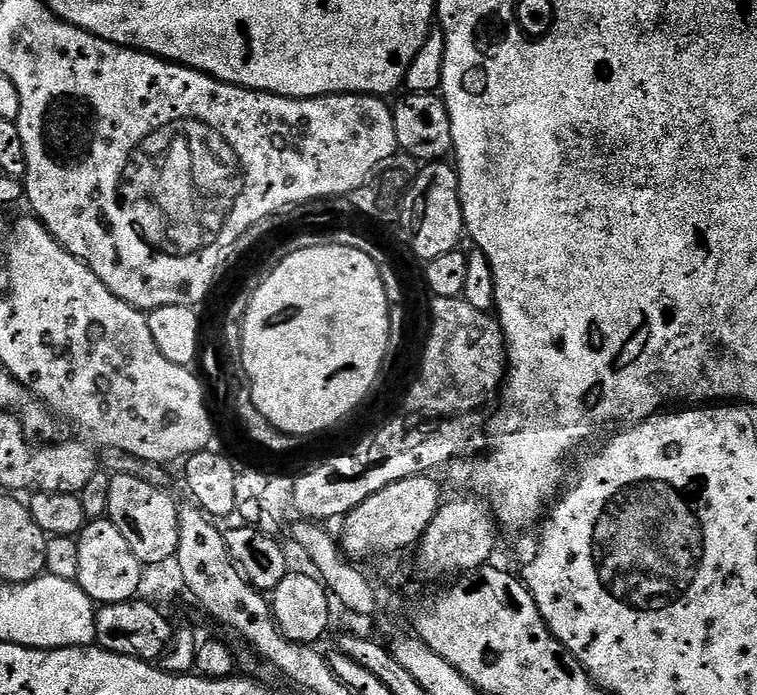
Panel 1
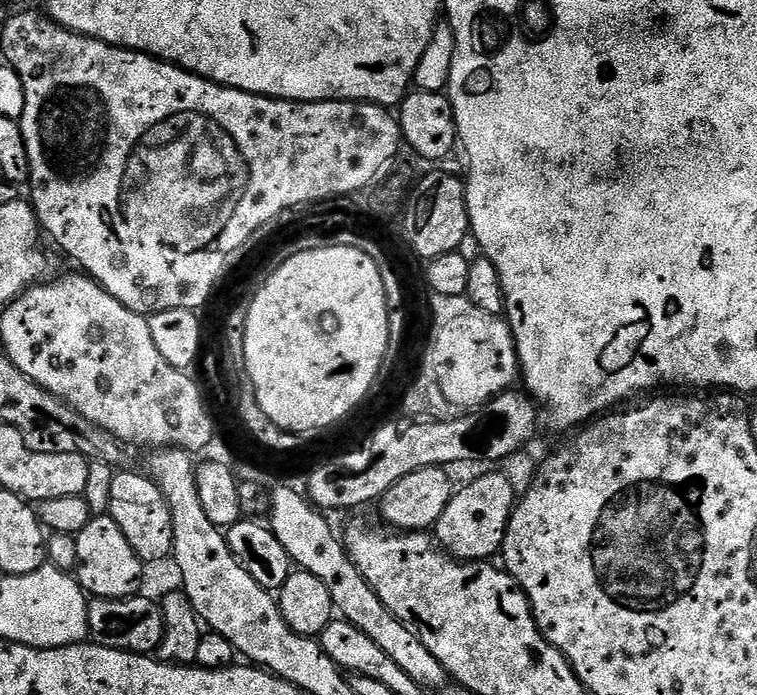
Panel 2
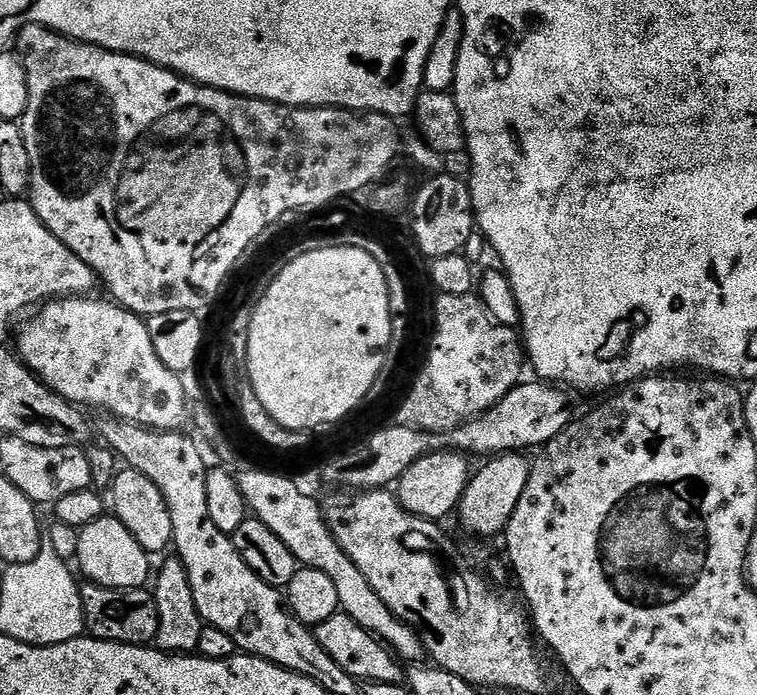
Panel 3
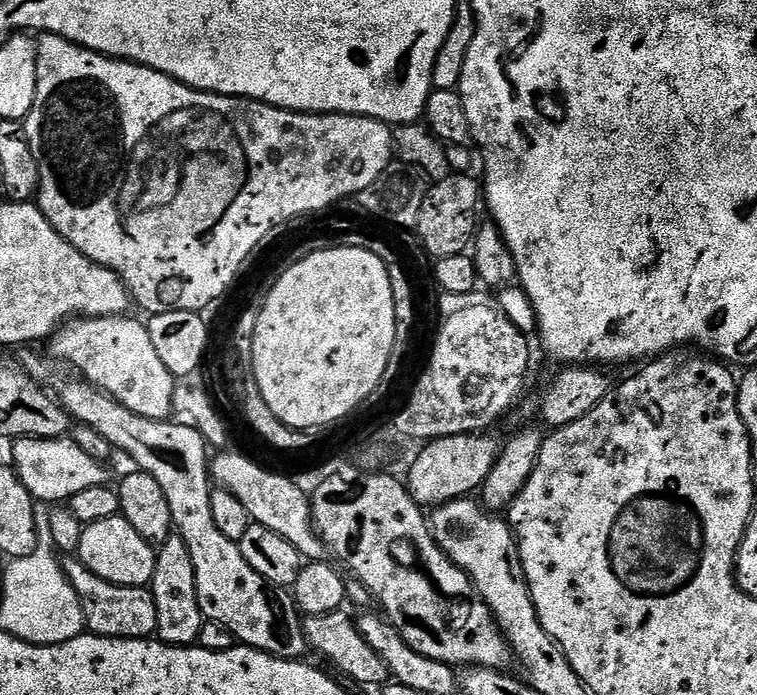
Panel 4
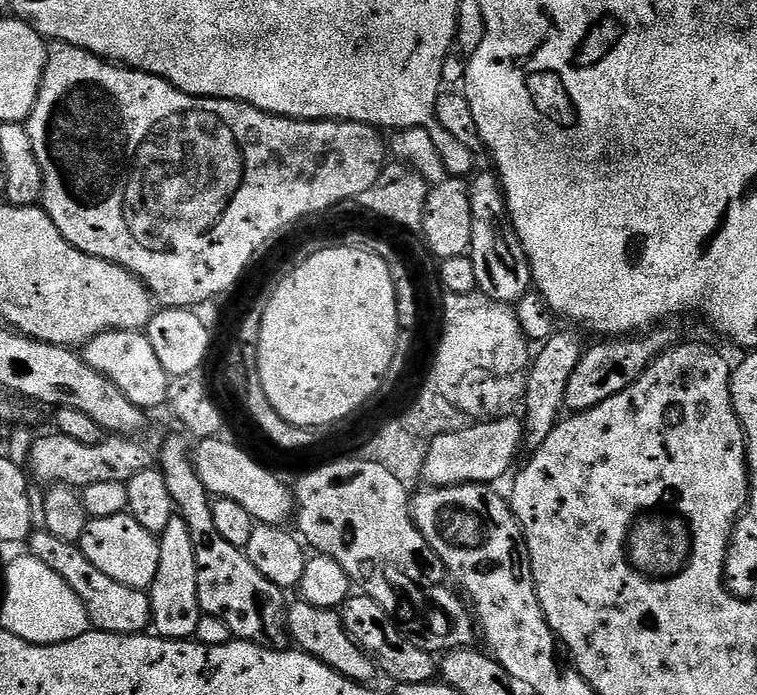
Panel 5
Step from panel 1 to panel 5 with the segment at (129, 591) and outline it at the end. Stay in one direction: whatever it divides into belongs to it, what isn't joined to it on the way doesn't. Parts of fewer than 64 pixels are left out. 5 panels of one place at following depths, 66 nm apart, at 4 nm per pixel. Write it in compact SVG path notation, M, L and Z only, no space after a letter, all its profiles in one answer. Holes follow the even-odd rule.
M111 516L110 518L89 519L82 538L78 541L82 554L122 586L148 590L158 572L159 539L157 533L146 530L133 516Z

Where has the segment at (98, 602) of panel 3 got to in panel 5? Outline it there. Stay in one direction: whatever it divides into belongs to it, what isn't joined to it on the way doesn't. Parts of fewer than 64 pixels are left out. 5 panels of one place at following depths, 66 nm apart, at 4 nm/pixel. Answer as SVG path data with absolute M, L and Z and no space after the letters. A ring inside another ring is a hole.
M36 530L28 537L26 548L32 551L31 559L35 563L50 566L50 570L54 570L54 574L78 594L82 606L86 606L88 623L95 631L138 636L153 627L149 593L142 588L122 586L122 582L114 582L114 578L102 574L102 570L82 554L79 543L71 544L62 538L54 538L54 534L46 530Z

